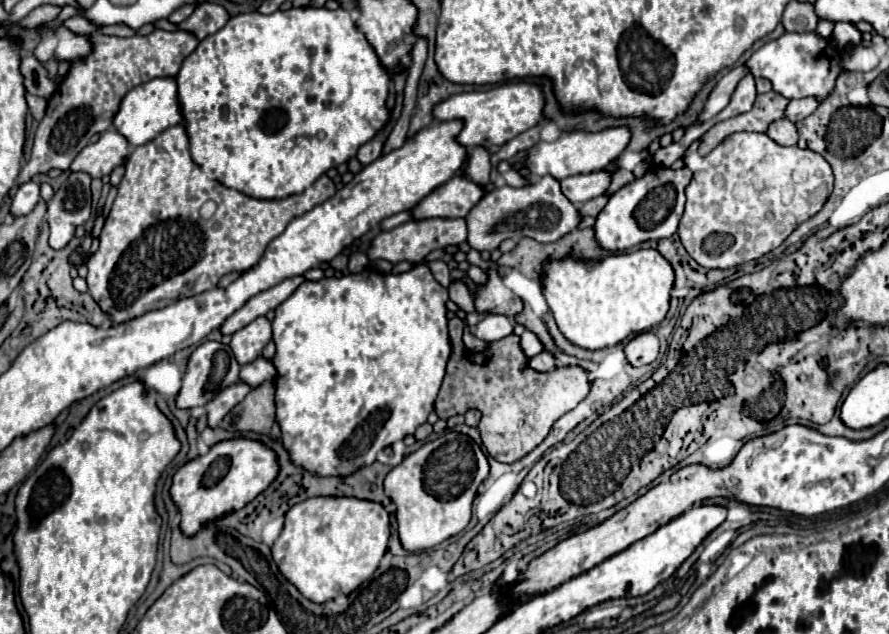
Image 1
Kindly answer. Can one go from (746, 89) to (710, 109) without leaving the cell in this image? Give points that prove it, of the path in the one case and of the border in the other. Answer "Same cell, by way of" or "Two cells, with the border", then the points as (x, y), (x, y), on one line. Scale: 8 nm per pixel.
Two cells, with the border (715, 117), (727, 107), (735, 89), (738, 87), (739, 81), (748, 72)

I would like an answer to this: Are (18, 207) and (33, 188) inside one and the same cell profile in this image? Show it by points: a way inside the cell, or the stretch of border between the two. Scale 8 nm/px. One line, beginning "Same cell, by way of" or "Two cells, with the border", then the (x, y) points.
Same cell, by way of (33, 197)

